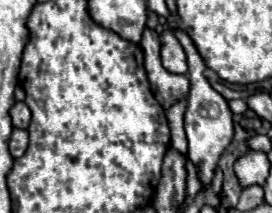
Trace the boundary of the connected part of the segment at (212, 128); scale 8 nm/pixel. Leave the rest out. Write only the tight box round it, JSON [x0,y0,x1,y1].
[170,28,234,188]

